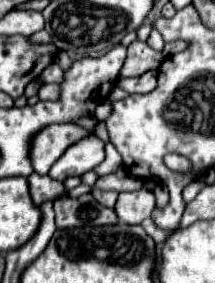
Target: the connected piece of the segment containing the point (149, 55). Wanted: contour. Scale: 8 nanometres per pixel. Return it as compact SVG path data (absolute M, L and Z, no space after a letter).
M134 41L128 45L128 57L124 61L124 67L120 71L120 77L140 77L150 69L158 69L162 63L162 53L148 47L144 41Z

